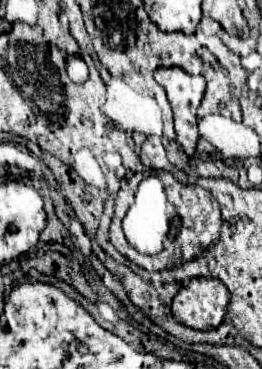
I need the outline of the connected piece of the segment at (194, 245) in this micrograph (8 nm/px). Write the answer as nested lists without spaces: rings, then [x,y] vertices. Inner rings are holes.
[[[146,170],[146,172],[138,172],[134,174],[130,180],[124,180],[122,182],[122,188],[118,190],[118,196],[116,196],[116,208],[114,208],[114,218],[112,218],[112,224],[110,224],[110,242],[114,244],[114,248],[124,254],[130,262],[142,266],[144,270],[148,272],[160,272],[160,270],[170,270],[170,268],[176,268],[176,266],[182,266],[184,262],[190,262],[194,258],[198,258],[204,250],[208,250],[210,246],[218,244],[218,238],[220,238],[220,230],[222,230],[222,216],[220,216],[220,206],[218,202],[214,200],[214,196],[200,188],[200,186],[188,186],[188,184],[180,184],[170,172],[164,172],[164,170]],[[146,176],[158,176],[166,188],[166,194],[168,194],[168,202],[176,208],[176,214],[180,216],[180,228],[178,232],[168,238],[164,242],[164,250],[154,254],[154,256],[146,256],[146,254],[140,254],[136,248],[132,248],[128,244],[128,240],[124,238],[122,234],[122,218],[124,218],[124,208],[130,206],[132,198],[134,198],[134,192],[136,192],[136,186],[140,184],[140,180],[144,180]]]

